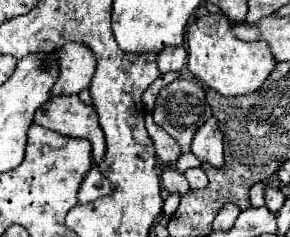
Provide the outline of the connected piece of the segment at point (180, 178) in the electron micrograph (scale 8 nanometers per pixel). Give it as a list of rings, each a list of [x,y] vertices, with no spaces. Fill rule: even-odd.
[[[166,169],[166,171],[160,175],[160,179],[162,179],[164,189],[168,189],[170,193],[180,193],[180,195],[184,195],[184,193],[190,191],[186,177],[184,177],[180,171],[176,171],[176,169]]]

